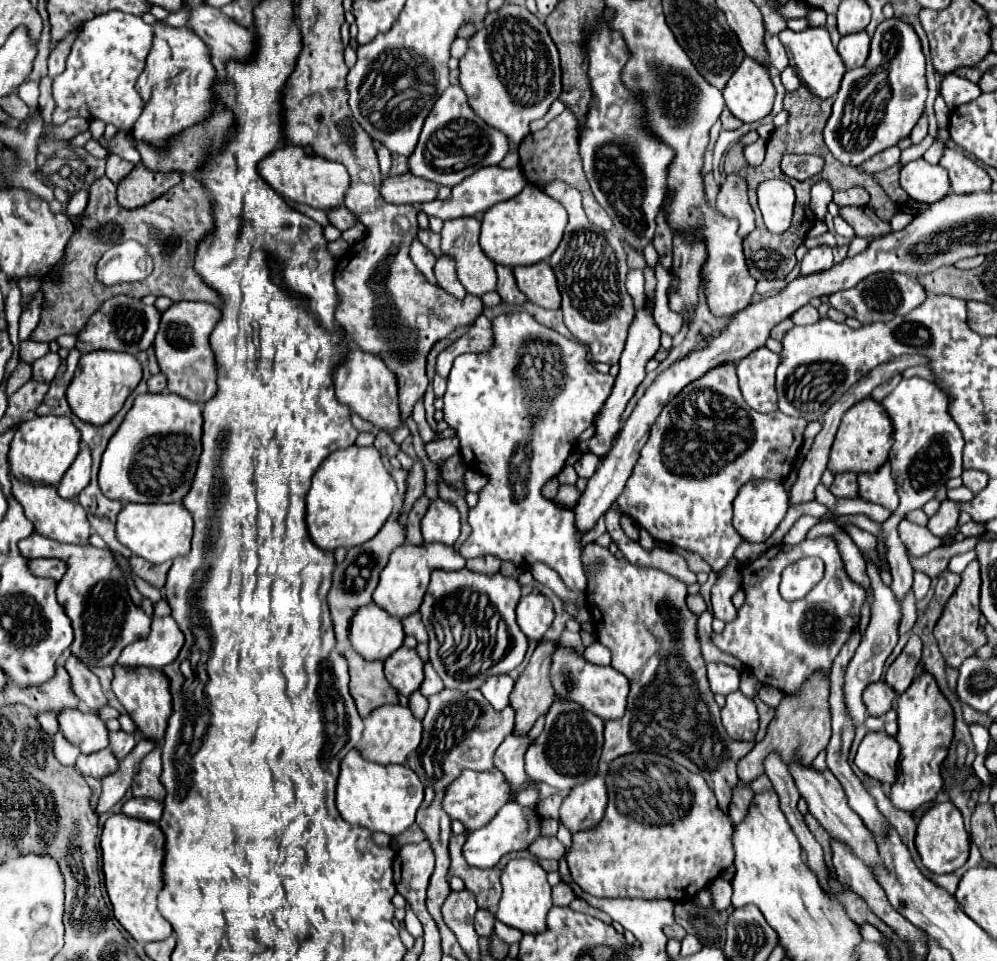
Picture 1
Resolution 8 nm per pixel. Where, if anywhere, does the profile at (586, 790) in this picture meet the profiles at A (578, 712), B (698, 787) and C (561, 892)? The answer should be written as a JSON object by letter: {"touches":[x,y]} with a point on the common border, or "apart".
{"A":{"touches":[580,783]},"B":{"touches":[604,811]},"C":"apart"}

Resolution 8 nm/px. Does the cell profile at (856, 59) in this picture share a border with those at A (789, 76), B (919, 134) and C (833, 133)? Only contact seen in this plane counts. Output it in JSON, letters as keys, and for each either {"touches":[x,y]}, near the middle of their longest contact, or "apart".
{"A":"apart","B":"apart","C":{"touches":[866,57]}}

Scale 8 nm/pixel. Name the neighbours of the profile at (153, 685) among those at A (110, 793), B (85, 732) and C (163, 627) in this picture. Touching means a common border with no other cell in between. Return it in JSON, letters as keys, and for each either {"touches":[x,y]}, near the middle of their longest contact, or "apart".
{"A":{"touches":[150,739]},"B":"apart","C":{"touches":[137,668]}}

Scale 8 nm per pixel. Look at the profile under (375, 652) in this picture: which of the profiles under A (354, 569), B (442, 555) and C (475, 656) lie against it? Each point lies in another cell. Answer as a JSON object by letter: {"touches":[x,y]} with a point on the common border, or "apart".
{"A":{"touches":[351,620]},"B":{"touches":[387,611]},"C":"apart"}

